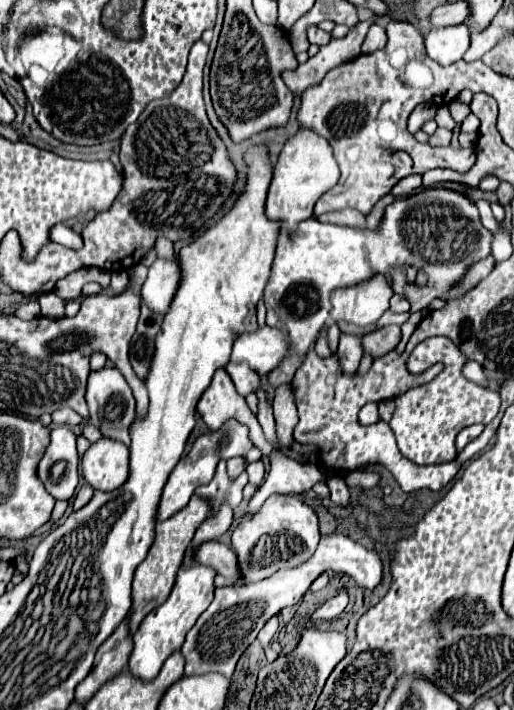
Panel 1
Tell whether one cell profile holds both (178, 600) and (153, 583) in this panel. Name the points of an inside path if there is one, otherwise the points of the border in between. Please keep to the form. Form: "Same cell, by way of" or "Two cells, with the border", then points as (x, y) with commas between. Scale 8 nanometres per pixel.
Two cells, with the border (133, 636), (141, 626), (143, 619), (155, 607), (159, 607), (159, 605), (162, 605), (167, 600), (175, 586), (177, 573), (183, 565)

